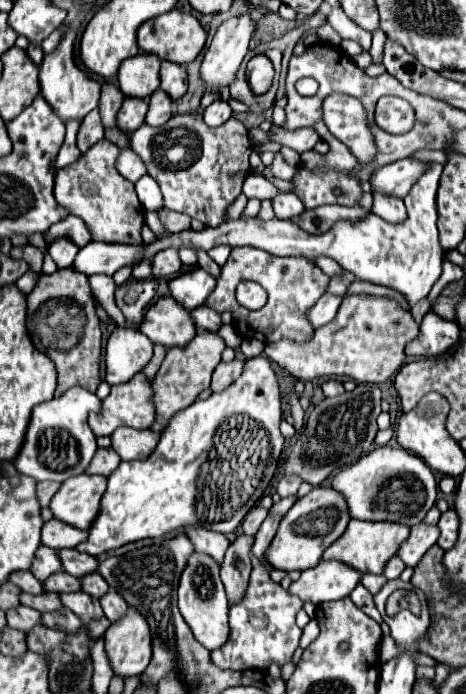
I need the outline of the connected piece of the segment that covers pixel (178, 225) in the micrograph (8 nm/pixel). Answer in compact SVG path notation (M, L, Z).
M169 208L159 210L159 220L169 232L181 232L185 228L191 228L191 218L189 216L185 216L181 212L175 212L175 210L169 210Z

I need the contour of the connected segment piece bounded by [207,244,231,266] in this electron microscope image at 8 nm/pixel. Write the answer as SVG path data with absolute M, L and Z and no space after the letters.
M221 244L221 246L217 246L217 248L211 248L207 254L209 254L209 256L211 256L219 266L221 266L221 264L225 264L229 252L231 252L231 248L225 246L225 244Z

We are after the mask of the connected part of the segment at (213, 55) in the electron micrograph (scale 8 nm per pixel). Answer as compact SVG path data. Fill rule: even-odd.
M251 14L233 16L217 28L201 64L201 78L205 80L207 90L219 92L233 82L235 72L247 54L253 32L255 20Z

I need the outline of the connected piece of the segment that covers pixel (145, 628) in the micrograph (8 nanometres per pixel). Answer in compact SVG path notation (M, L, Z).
M129 608L121 620L107 628L105 650L117 676L129 678L143 674L151 660L151 628L147 618L135 608Z

